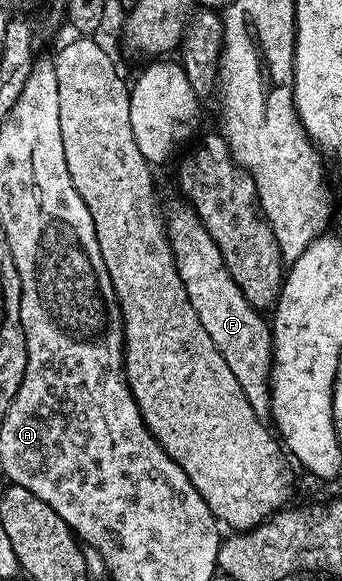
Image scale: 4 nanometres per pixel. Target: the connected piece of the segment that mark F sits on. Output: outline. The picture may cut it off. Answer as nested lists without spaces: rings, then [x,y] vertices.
[[[190,208],[175,210],[166,215],[165,229],[173,252],[177,276],[185,284],[185,296],[201,320],[201,328],[209,332],[209,340],[221,352],[229,372],[237,376],[241,392],[249,400],[255,413],[263,416],[271,409],[271,328],[268,319],[260,311],[254,310],[229,272],[213,236],[209,236],[203,222]]]

